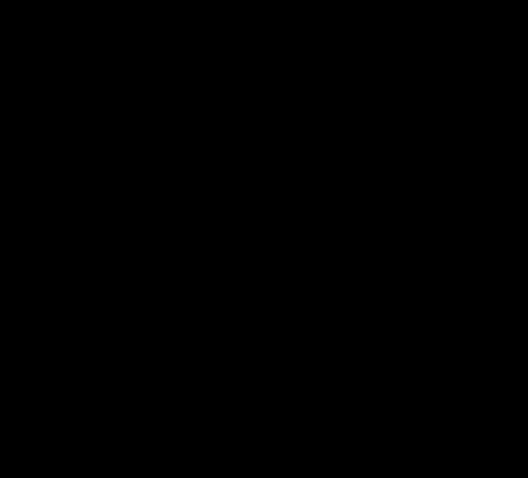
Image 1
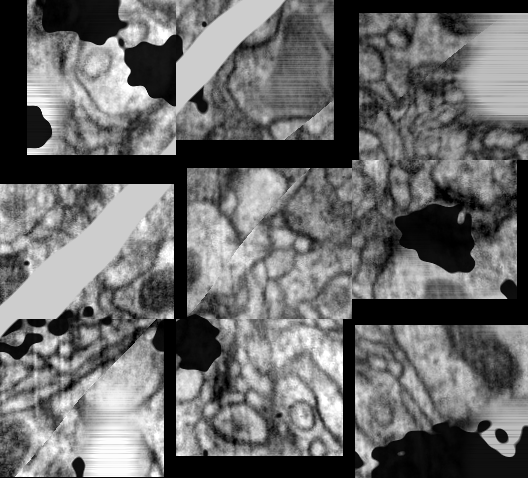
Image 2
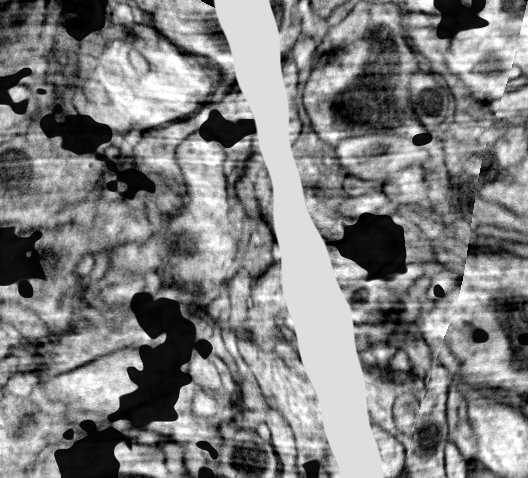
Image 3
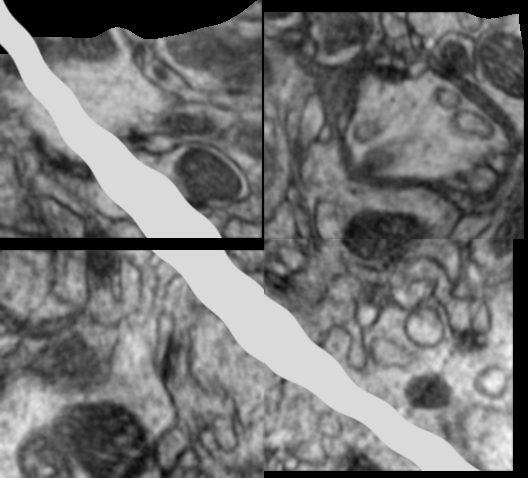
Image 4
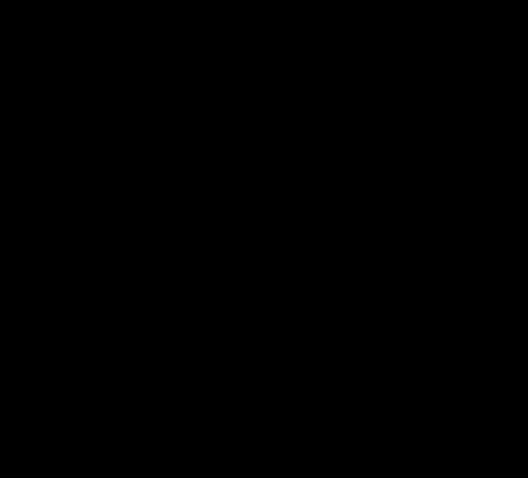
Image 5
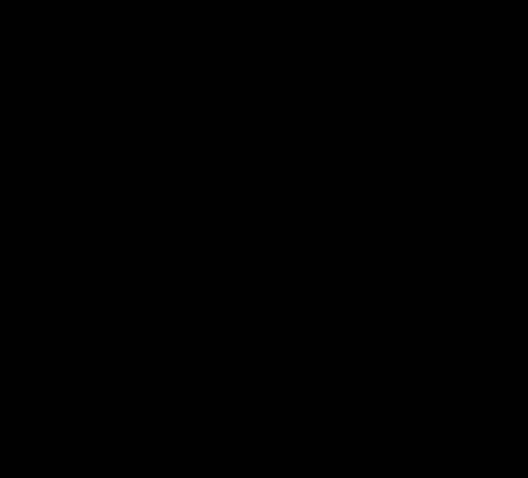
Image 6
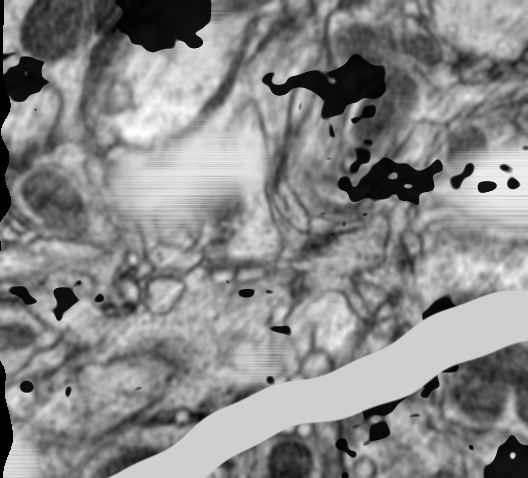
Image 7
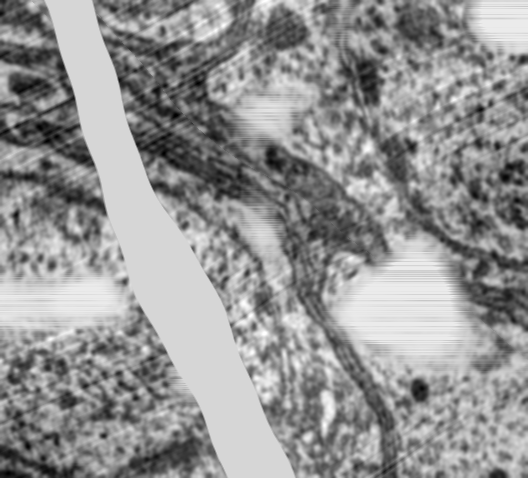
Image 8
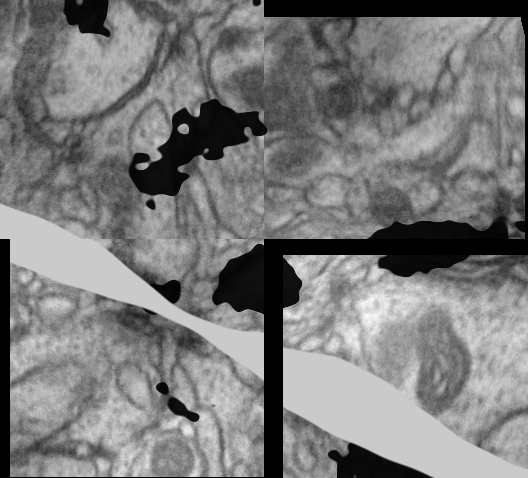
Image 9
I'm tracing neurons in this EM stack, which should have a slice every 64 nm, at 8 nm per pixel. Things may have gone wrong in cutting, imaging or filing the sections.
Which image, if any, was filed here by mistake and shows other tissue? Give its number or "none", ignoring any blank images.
8

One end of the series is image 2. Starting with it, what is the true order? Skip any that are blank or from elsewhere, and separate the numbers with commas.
2, 3, 9, 7, 4

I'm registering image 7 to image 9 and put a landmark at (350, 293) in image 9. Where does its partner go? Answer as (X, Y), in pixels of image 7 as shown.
(411, 268)

